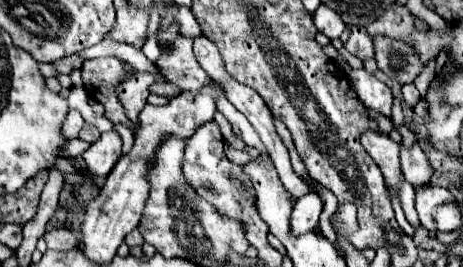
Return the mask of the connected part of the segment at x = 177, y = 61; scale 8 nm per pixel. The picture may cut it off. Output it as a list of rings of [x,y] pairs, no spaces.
[[[186,37],[178,39],[178,47],[174,47],[174,51],[170,55],[166,55],[166,53],[160,55],[158,67],[180,89],[210,87],[210,83],[212,83],[212,79],[206,75],[206,71],[194,59],[192,41]]]

